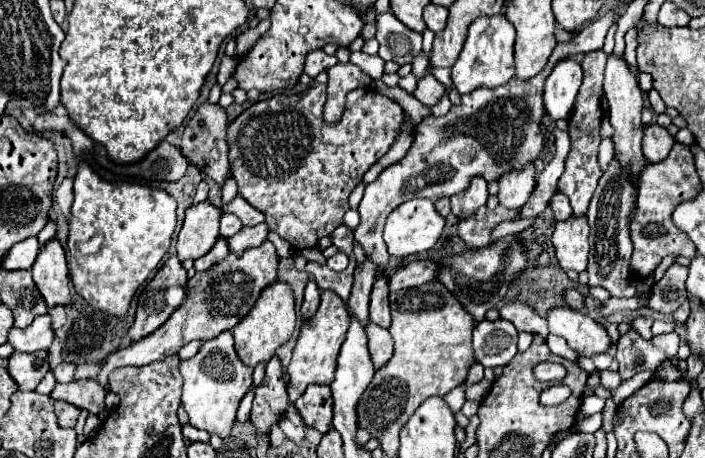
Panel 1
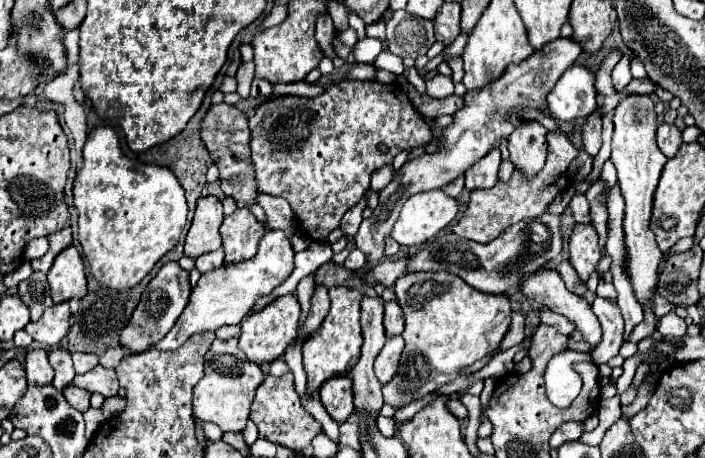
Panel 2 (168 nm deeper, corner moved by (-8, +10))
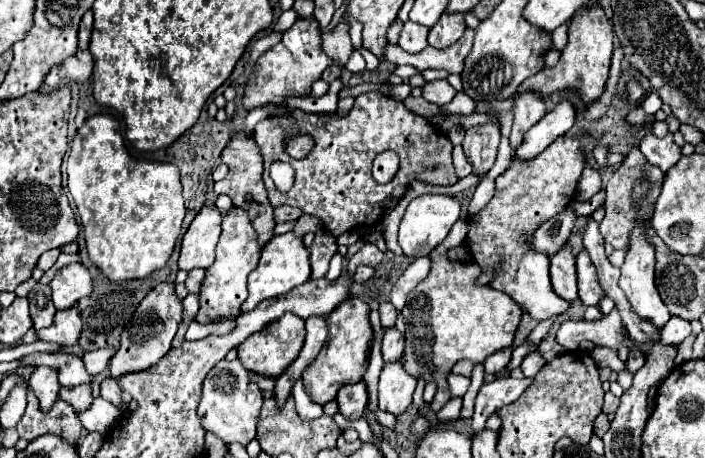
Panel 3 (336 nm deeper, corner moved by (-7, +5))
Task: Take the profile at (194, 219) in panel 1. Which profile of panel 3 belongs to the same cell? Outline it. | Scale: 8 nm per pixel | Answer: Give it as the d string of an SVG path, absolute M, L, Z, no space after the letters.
M215 206L201 208L181 240L179 270L209 268L215 260L215 246L221 234L221 214Z

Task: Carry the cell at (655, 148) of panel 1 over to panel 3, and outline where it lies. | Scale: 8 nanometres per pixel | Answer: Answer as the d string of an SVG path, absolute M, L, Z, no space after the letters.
M645 134L641 138L639 150L653 166L659 166L663 172L675 166L681 158L681 148L673 142L671 134L667 134L665 138L655 138L653 134Z

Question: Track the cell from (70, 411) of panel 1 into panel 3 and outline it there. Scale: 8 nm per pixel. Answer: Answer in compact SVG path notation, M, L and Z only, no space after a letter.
M91 384L73 386L73 388L63 386L61 392L59 392L59 396L61 396L61 400L65 400L67 404L71 404L77 412L87 410L87 406L91 406L91 402L93 402L93 396L91 396Z

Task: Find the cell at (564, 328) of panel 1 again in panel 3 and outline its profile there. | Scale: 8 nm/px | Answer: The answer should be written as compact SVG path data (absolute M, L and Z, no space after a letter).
M559 136L547 150L543 150L535 160L521 164L511 162L509 170L497 178L497 190L491 202L469 220L469 232L465 244L473 260L483 268L493 272L491 288L509 294L523 310L527 310L535 320L547 320L559 312L569 310L569 302L559 298L549 280L549 256L535 252L529 242L543 222L559 214L573 202L577 180L585 166L579 140L569 136Z

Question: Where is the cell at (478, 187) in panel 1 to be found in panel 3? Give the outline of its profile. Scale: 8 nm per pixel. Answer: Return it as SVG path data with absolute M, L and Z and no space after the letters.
M485 122L485 124L477 124L471 126L465 134L463 140L463 150L473 166L473 172L483 176L489 172L489 168L495 162L497 156L497 146L501 140L501 132L499 132L499 122Z

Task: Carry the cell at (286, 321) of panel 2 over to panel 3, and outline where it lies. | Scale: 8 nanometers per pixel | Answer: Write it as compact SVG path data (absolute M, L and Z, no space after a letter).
M285 314L277 322L263 328L263 332L255 332L251 338L239 344L237 348L239 360L253 374L279 378L279 374L283 374L283 370L287 370L287 366L299 356L299 350L303 348L303 338L305 338L305 322L301 318L295 318L295 314Z

